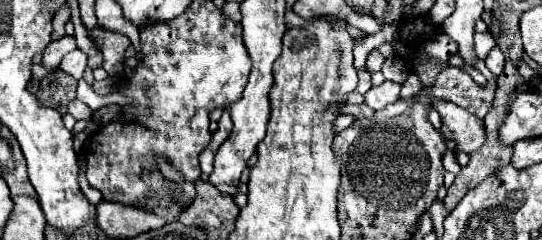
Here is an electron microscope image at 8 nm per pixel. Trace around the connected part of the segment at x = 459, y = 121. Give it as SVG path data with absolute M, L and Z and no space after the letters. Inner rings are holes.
M433 99L433 109L439 111L443 127L441 133L445 139L451 139L457 143L457 153L463 151L471 155L485 143L485 127L483 121L471 115L467 109L461 109L459 105L443 99Z

